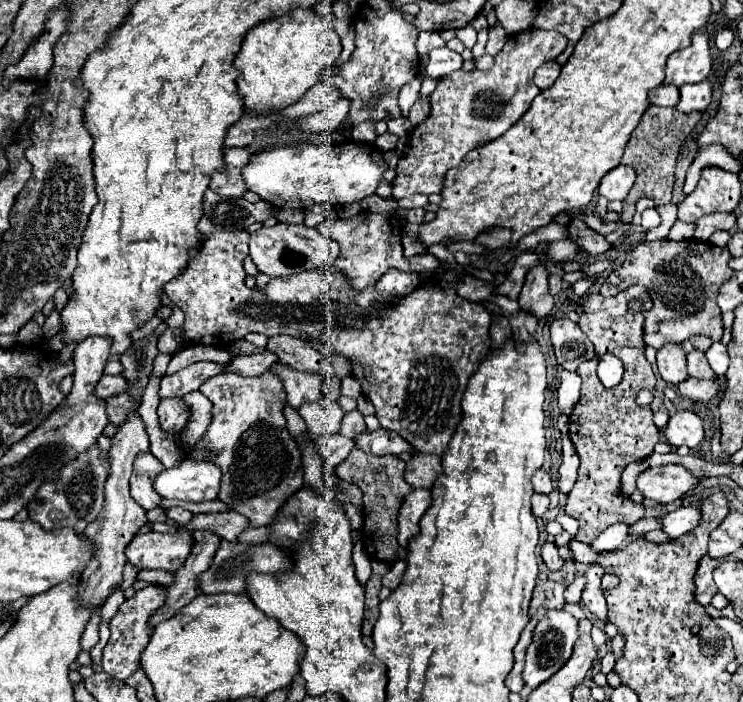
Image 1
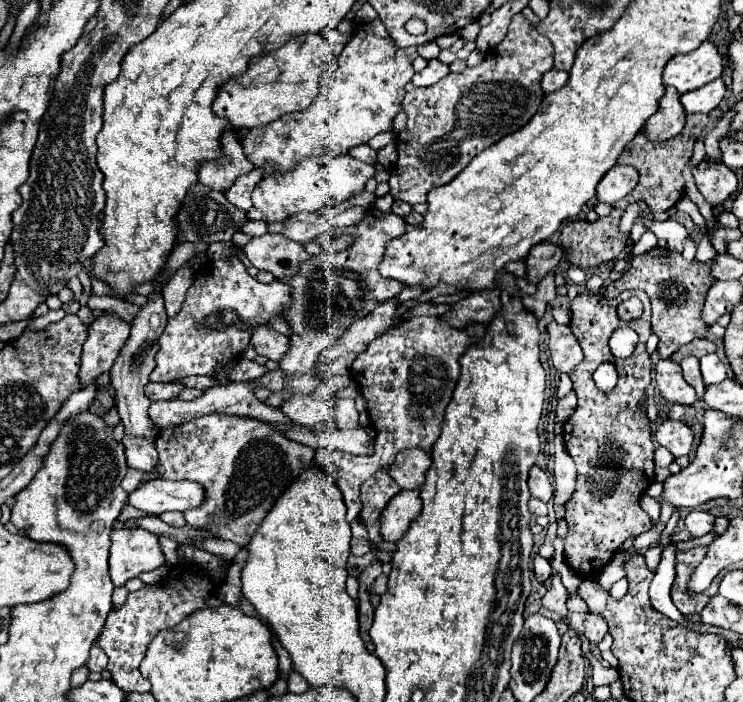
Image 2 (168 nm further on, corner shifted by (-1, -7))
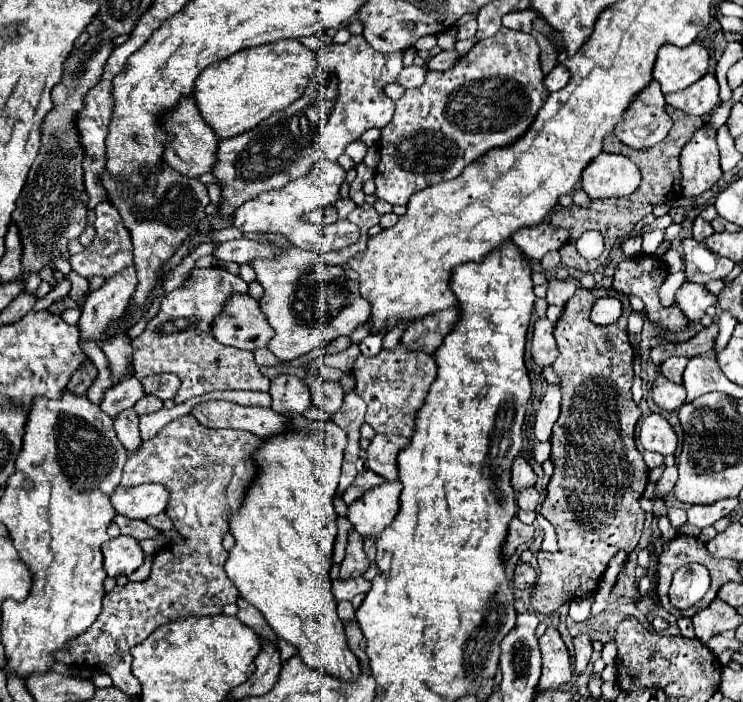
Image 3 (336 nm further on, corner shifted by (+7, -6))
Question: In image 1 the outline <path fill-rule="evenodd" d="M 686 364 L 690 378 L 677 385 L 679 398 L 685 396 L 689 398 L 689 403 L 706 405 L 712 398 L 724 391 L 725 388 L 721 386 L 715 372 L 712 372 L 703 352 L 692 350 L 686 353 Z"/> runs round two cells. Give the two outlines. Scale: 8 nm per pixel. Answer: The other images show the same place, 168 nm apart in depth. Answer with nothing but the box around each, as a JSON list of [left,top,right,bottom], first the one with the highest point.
[[686,350,718,379],[676,377,725,405]]

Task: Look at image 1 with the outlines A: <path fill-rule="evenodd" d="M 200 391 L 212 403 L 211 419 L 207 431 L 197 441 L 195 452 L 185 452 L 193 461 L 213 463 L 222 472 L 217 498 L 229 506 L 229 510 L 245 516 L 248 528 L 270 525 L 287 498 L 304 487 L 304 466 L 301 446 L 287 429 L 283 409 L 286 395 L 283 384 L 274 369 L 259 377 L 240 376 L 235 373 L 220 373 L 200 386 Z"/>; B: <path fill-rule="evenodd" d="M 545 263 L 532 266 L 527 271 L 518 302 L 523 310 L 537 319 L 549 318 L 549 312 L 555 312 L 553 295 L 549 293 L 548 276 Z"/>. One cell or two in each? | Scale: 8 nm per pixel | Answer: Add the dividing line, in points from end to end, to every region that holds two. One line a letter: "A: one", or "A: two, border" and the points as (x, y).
A: one
B: one

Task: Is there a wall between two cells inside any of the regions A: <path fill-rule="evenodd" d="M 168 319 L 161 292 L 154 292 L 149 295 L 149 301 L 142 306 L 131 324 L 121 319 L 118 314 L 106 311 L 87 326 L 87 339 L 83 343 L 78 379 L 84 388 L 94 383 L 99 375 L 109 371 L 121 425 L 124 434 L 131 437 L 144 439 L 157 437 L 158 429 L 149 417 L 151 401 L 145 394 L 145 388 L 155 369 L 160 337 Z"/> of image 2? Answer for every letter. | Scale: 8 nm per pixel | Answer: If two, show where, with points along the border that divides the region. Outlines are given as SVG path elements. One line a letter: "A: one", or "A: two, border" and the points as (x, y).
A: two, border (131, 324), (127, 340), (111, 364), (109, 371)

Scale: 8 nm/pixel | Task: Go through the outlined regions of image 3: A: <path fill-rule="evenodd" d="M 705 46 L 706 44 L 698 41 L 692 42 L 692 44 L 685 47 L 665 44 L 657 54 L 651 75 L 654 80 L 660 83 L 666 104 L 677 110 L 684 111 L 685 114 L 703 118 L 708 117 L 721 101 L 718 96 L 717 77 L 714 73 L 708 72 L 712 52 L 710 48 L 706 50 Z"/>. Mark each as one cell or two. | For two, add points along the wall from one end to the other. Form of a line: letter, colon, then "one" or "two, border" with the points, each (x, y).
A: two, border (709, 73), (706, 73), (682, 89), (664, 94)

